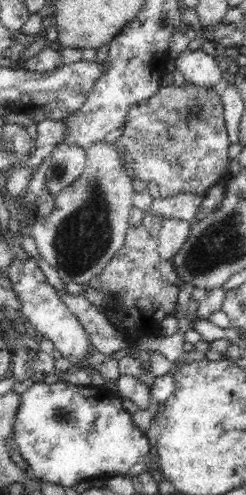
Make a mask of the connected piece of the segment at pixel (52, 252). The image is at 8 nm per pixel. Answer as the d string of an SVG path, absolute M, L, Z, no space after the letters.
M96 142L85 149L87 152L87 162L84 172L80 174L80 178L76 178L76 182L68 184L56 194L52 212L48 216L37 216L35 223L31 226L20 227L18 234L31 236L38 251L52 269L60 275L60 279L64 283L73 282L88 284L94 280L96 276L102 274L102 270L106 268L109 261L116 257L116 254L124 247L126 235L130 226L128 225L128 214L133 207L132 179L123 169L123 154L116 150L113 142Z

